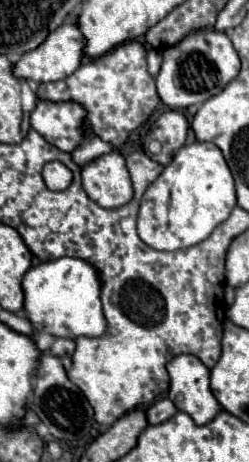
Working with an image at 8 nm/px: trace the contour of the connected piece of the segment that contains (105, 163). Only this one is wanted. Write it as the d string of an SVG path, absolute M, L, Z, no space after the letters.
M114 151L82 167L82 185L100 207L122 207L132 199L132 181L124 157Z

